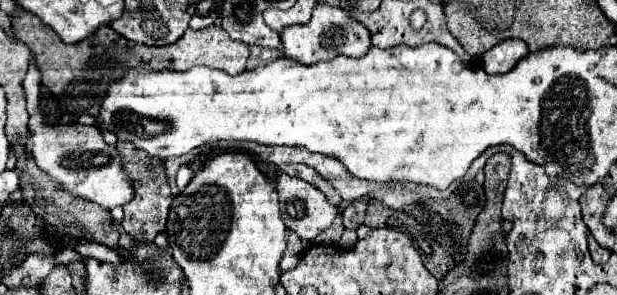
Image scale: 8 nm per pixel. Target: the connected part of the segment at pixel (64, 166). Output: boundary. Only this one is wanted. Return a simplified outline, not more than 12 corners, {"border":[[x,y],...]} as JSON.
{"border":[[25,77],[31,155],[63,191],[103,209],[133,197],[97,127],[47,125]]}

